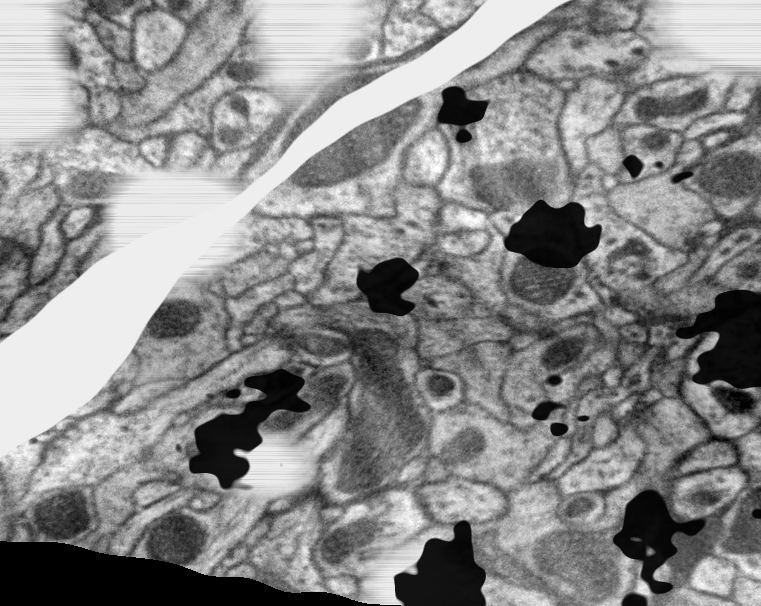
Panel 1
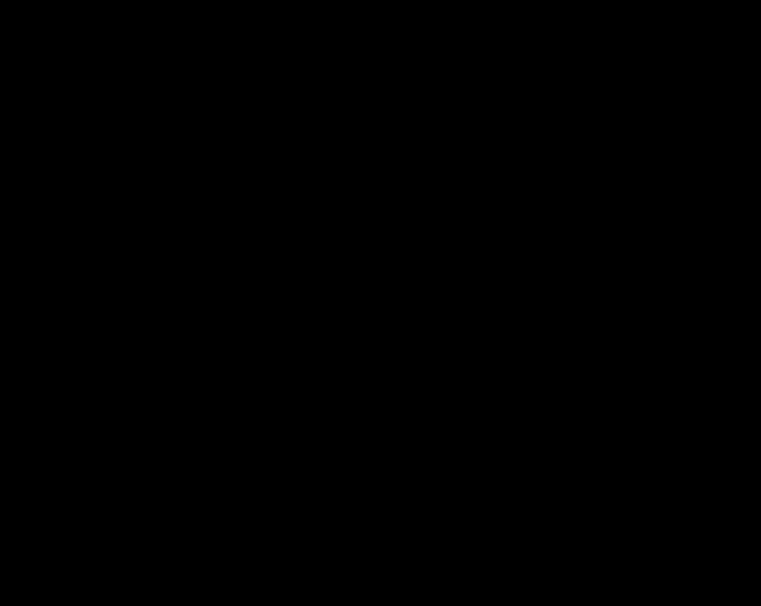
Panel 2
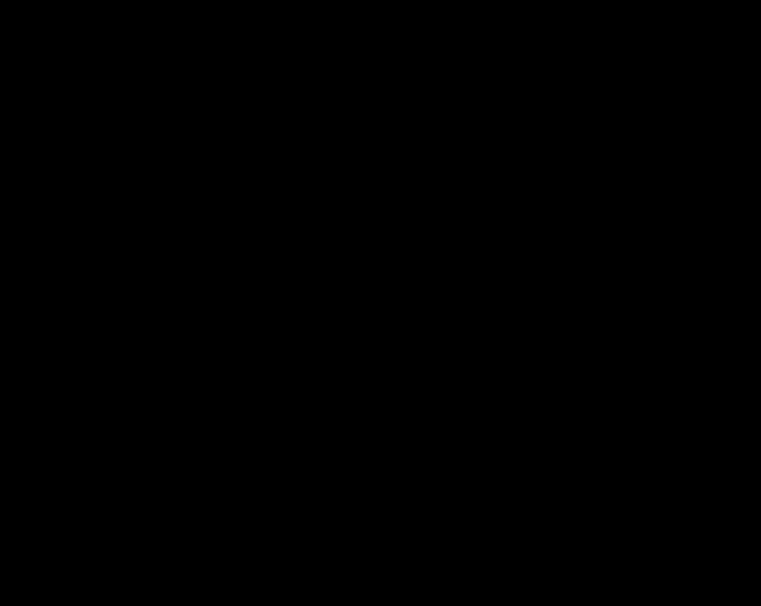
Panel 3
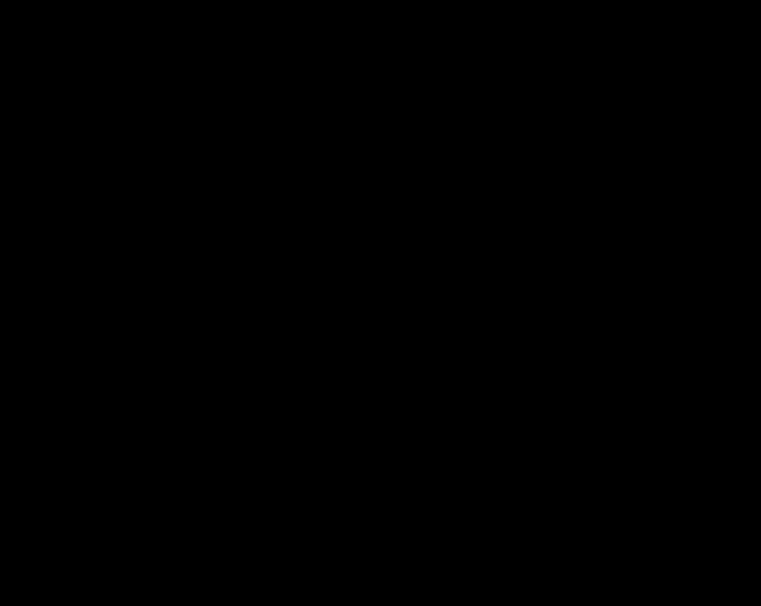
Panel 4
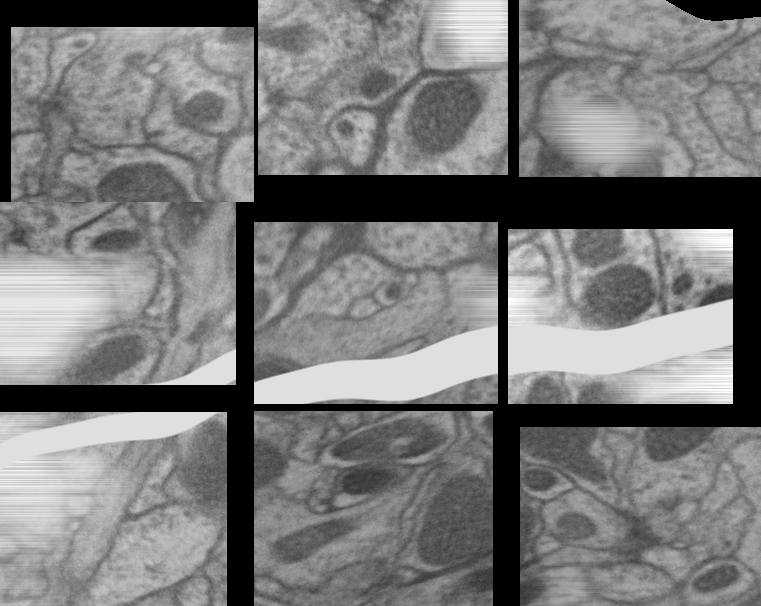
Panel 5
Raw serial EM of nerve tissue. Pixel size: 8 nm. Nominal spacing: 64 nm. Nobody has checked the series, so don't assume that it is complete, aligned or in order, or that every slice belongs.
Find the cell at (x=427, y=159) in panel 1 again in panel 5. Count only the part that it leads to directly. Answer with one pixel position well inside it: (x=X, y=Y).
(x=527, y=170)

